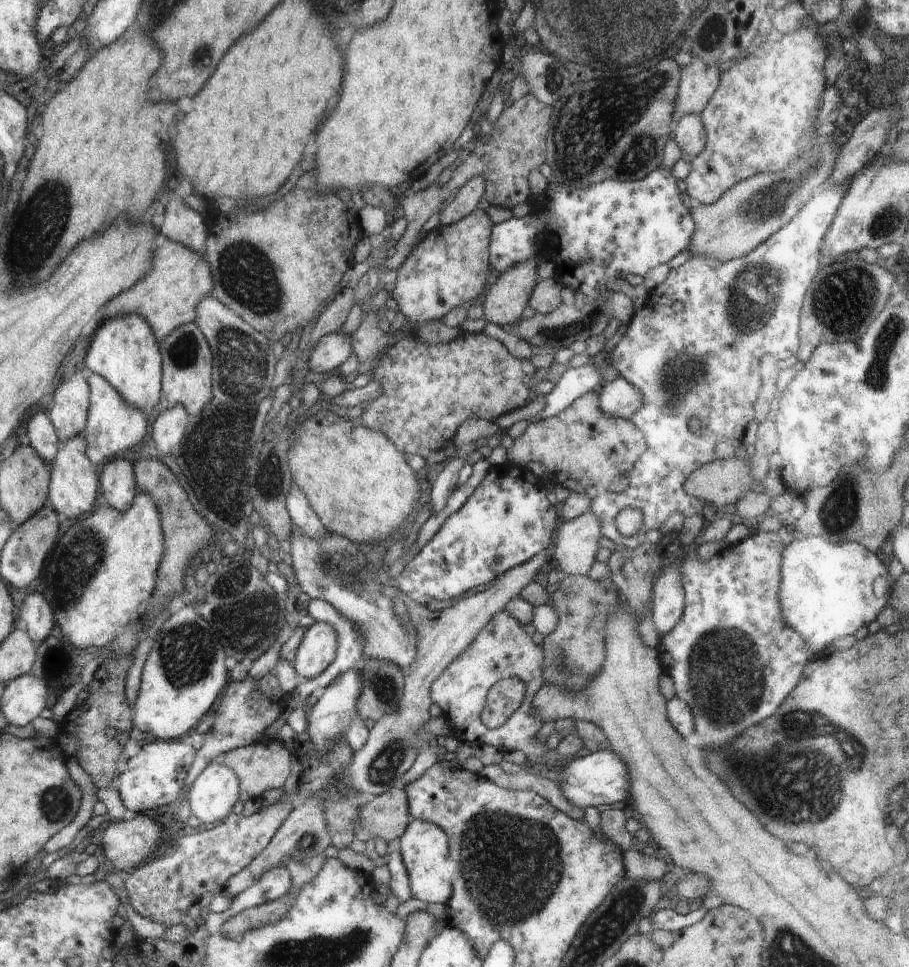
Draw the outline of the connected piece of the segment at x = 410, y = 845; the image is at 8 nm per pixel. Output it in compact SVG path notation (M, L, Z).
M415 819L407 824L400 837L400 854L406 867L412 894L426 904L440 902L447 904L452 894L451 884L447 879L446 866L449 855L448 835L436 824Z

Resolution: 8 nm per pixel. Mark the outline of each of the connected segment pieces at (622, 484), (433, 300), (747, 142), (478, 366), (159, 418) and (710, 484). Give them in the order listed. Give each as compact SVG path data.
M601 388L583 394L559 415L545 418L544 421L531 422L522 436L517 438L512 448L507 451L507 458L512 464L526 466L531 461L539 460L544 472L556 485L568 488L572 493L584 495L588 488L597 488L599 492L624 492L629 485L631 470L635 462L646 450L642 431L630 419L608 416L600 408Z
M474 209L467 217L451 225L437 226L417 241L412 252L397 269L396 288L392 300L406 318L407 327L424 320L436 322L446 316L453 307L467 306L483 297L486 279L490 275L489 244L493 223L487 212Z
M812 20L806 29L786 35L778 42L756 44L741 60L723 68L716 92L700 113L707 136L706 146L693 158L690 174L682 182L694 203L712 204L735 184L760 173L779 173L791 160L816 148L821 140L816 129L822 95L828 87L825 64L830 48L818 35L817 27Z
M460 332L460 334L450 342L431 345L421 341L415 334L402 333L399 335L399 340L394 346L386 348L373 362L372 369L370 370L370 378L371 381L376 381L379 385L379 393L376 395L376 398L373 398L370 402L365 404L365 409L361 415L361 418L363 419L362 425L368 427L370 430L385 434L396 445L396 448L408 458L413 454L418 454L418 456L422 456L422 458L427 460L432 452L441 450L444 448L443 445L446 445L449 441L453 440L456 430L458 430L460 425L463 422L466 422L466 420L470 420L470 418L483 418L484 420L495 422L503 414L527 405L530 396L528 393L529 386L531 385L530 378L532 378L535 372L536 370L530 360L522 360L514 357L499 340L489 337L484 332Z
M176 405L154 417L152 438L162 454L172 452L184 436L190 414L184 405Z
M735 456L704 463L687 476L684 485L686 494L702 499L704 502L710 503L713 508L721 510L734 509L735 504L746 492L760 492L761 488L761 483L752 476L749 463Z

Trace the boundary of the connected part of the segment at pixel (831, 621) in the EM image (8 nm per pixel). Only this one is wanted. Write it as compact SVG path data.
M800 536L782 553L779 599L783 619L790 629L802 634L810 648L830 646L838 636L854 636L862 626L868 626L888 606L891 583L889 564L856 539L830 540L827 537Z

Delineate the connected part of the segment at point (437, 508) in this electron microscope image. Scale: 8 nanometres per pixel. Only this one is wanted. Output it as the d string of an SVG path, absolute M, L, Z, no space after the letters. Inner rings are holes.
M458 455L449 460L443 471L439 473L436 481L430 488L431 514L437 515L444 510L452 493L458 488L458 478L461 468L468 462Z

